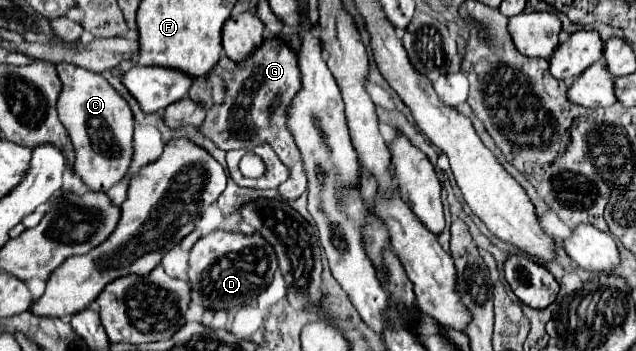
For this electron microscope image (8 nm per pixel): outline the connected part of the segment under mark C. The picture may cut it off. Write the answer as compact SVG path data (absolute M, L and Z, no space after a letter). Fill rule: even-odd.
M60 63L56 69L62 81L62 93L58 97L58 117L66 127L76 151L74 171L82 177L88 189L108 191L112 185L124 179L132 163L132 111L124 97L120 97L100 73L72 63Z

